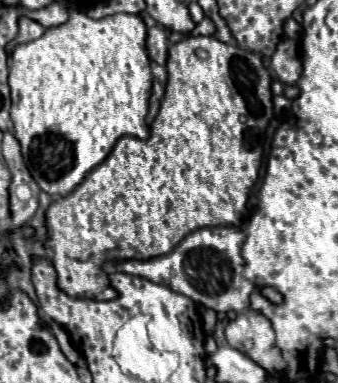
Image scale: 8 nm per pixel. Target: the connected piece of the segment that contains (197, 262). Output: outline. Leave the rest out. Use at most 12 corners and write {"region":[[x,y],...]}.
{"region":[[195,229],[167,255],[117,271],[213,311],[241,313],[245,235]]}

